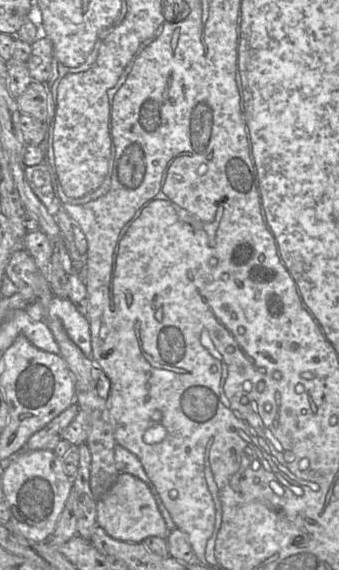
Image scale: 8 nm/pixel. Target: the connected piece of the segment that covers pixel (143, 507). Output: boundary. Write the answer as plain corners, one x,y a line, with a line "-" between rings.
120,473
112,487
97,500
97,524
115,539
136,543
152,536
166,539
170,532
150,487
127,473

